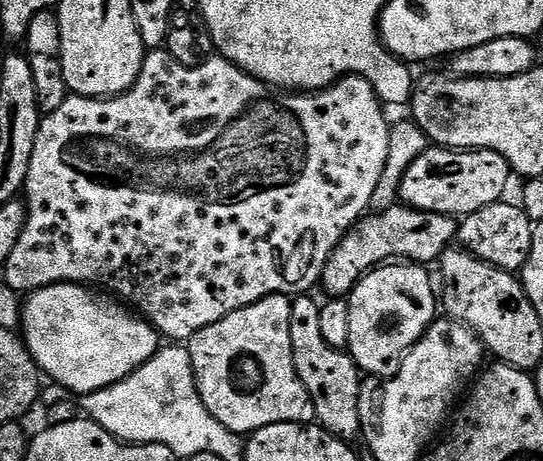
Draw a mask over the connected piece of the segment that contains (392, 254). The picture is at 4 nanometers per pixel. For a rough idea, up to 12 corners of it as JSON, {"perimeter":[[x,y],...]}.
{"perimeter":[[405,206],[367,214],[326,260],[321,287],[346,298],[376,267],[430,266],[455,217]]}

